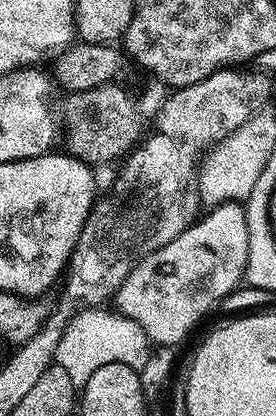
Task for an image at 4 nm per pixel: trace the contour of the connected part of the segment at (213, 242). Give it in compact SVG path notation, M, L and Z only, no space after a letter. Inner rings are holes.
M240 202L217 204L208 210L208 213L206 212L197 219L195 224L190 225L182 234L178 234L174 242L162 246L157 252L141 260L114 297L115 303L120 303L119 311L127 319L129 316L140 327L137 329L147 336L153 345L172 346L168 344L182 343L195 330L196 323L219 300L226 299L236 287L241 287L248 253L248 231L246 230L244 205Z

